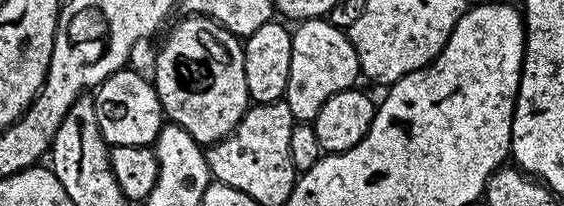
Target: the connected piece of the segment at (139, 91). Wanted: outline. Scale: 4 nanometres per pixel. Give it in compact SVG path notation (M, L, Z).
M127 71L113 73L104 84L94 89L97 126L101 126L101 134L107 139L108 145L154 145L159 137L159 129L165 123L159 96L155 93L154 83L148 77L146 80L139 72Z

